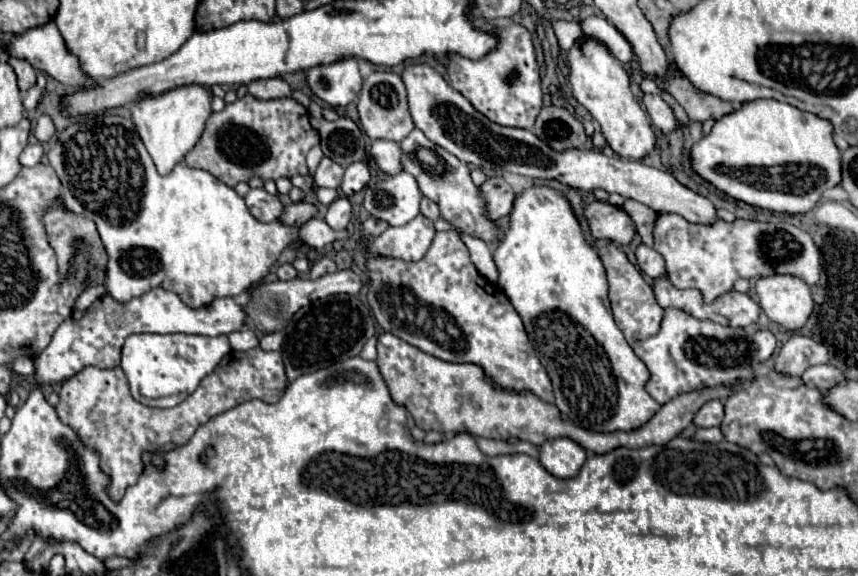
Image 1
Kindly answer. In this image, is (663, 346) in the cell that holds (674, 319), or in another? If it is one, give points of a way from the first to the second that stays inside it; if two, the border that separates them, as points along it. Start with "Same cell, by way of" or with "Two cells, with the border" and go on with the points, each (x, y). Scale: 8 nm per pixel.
Same cell, by way of (670, 333)

